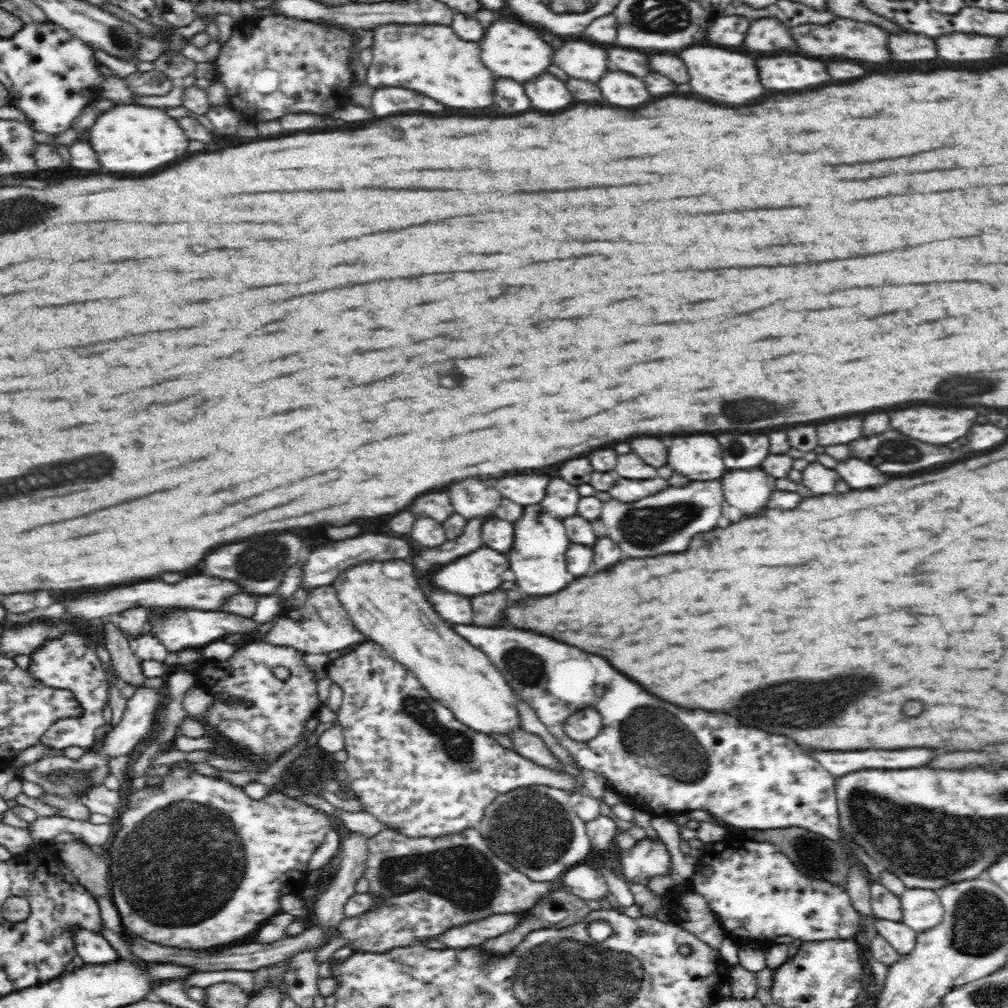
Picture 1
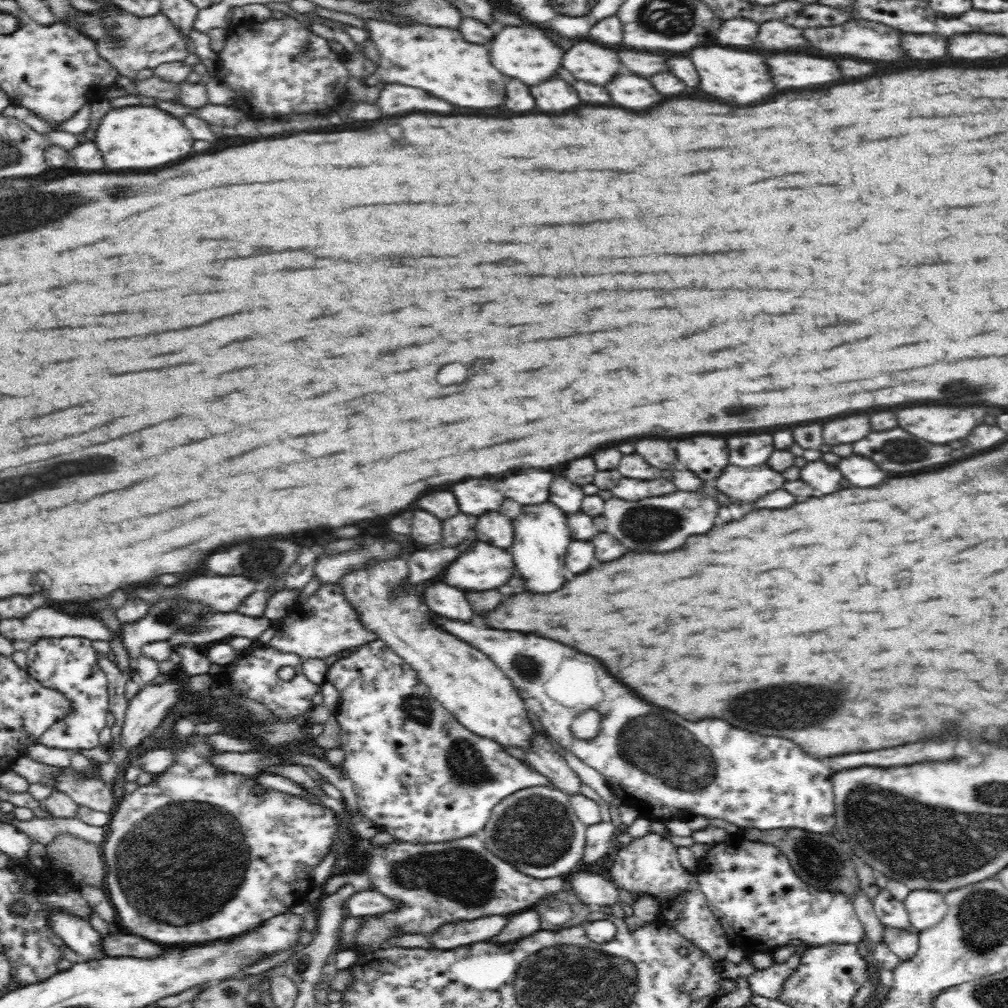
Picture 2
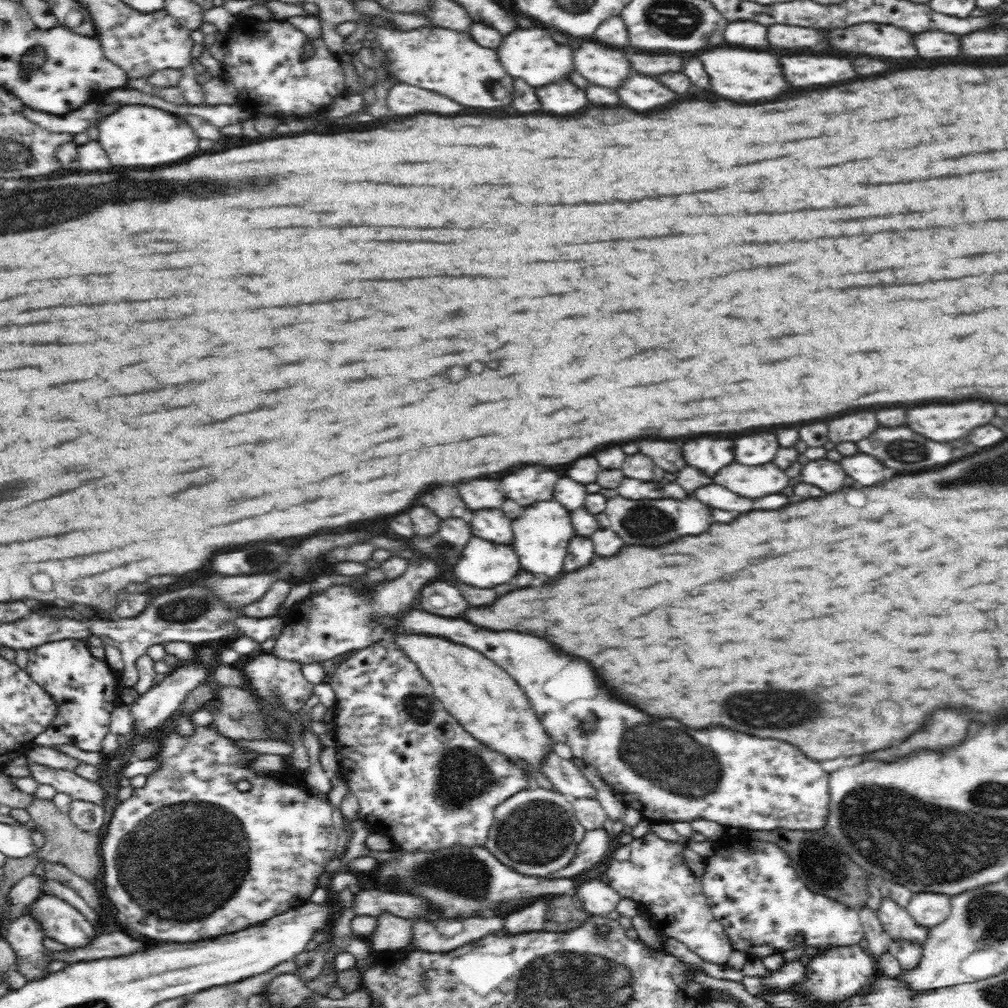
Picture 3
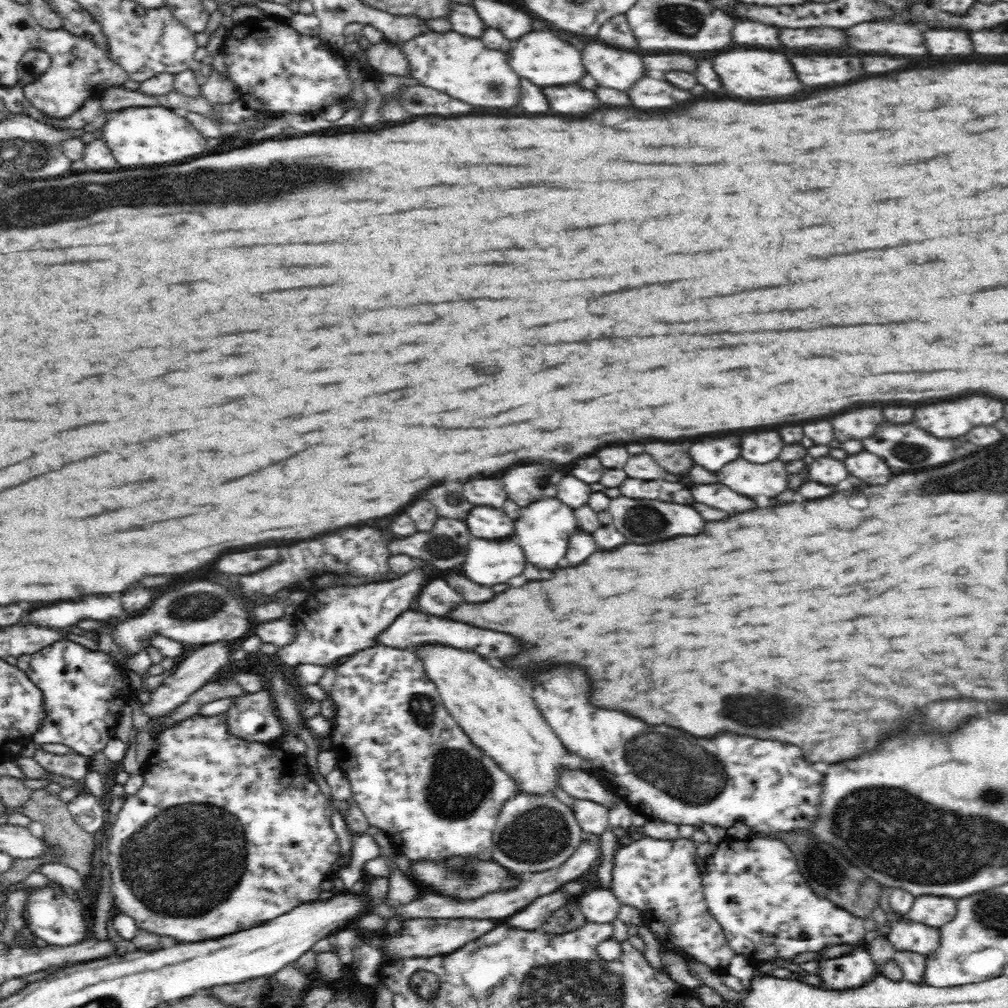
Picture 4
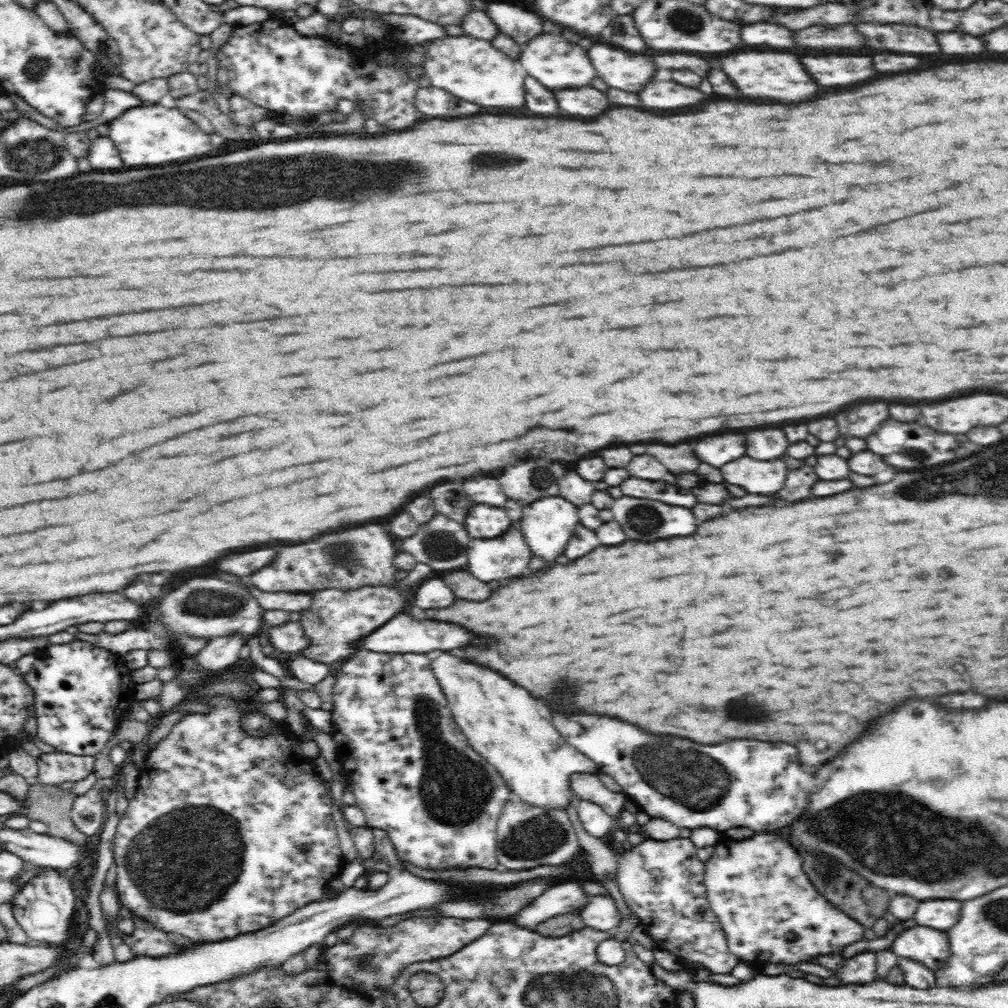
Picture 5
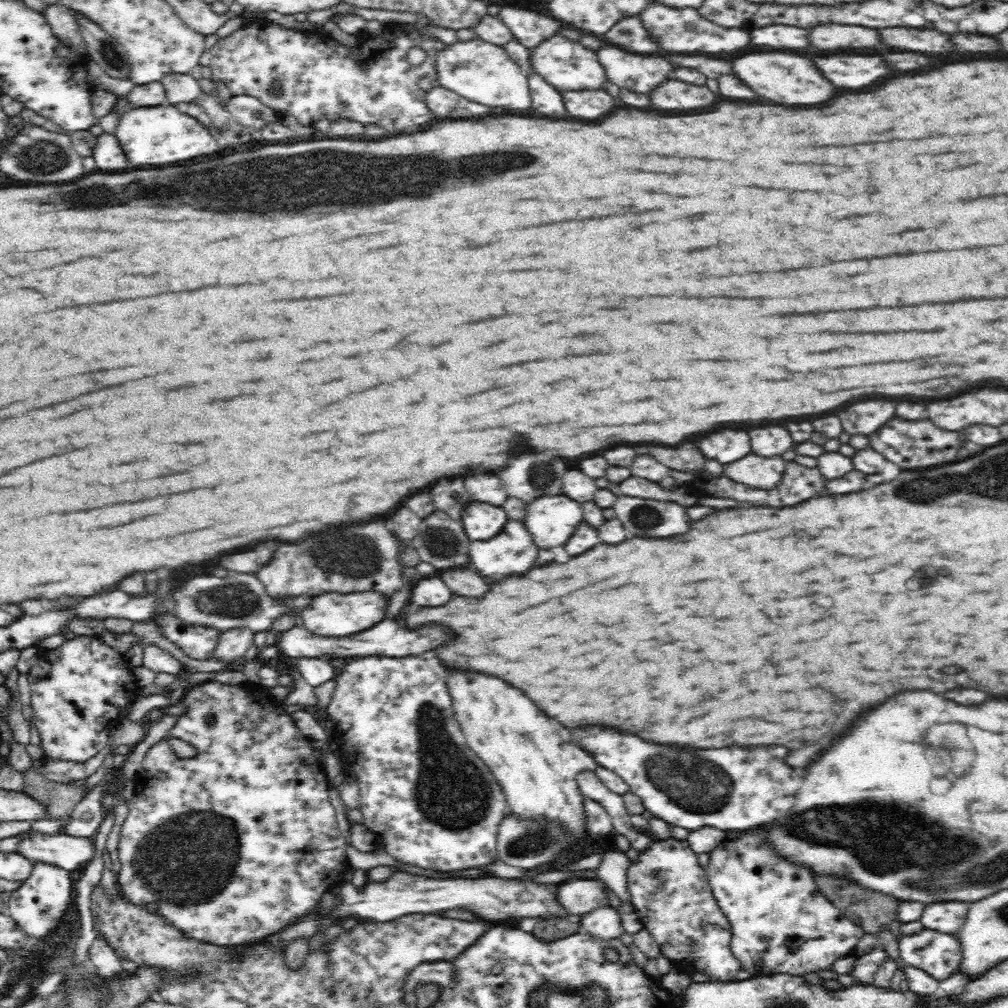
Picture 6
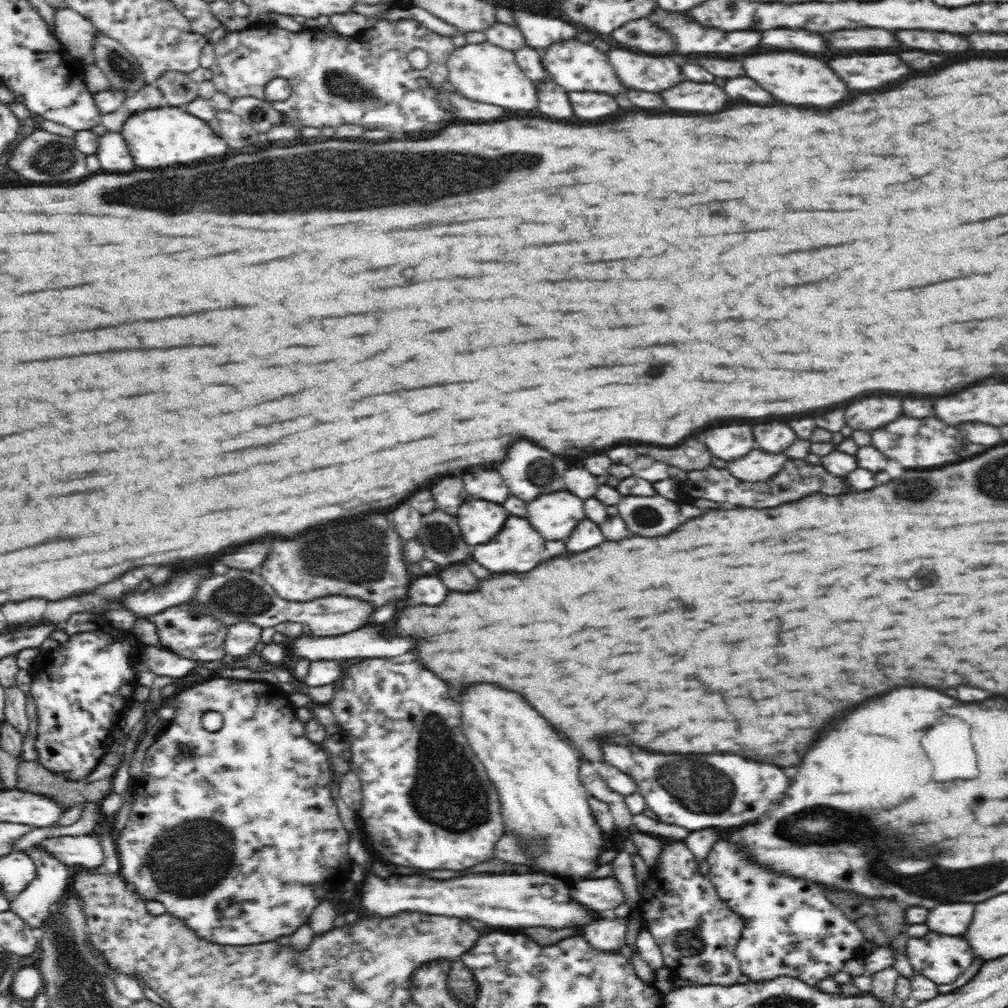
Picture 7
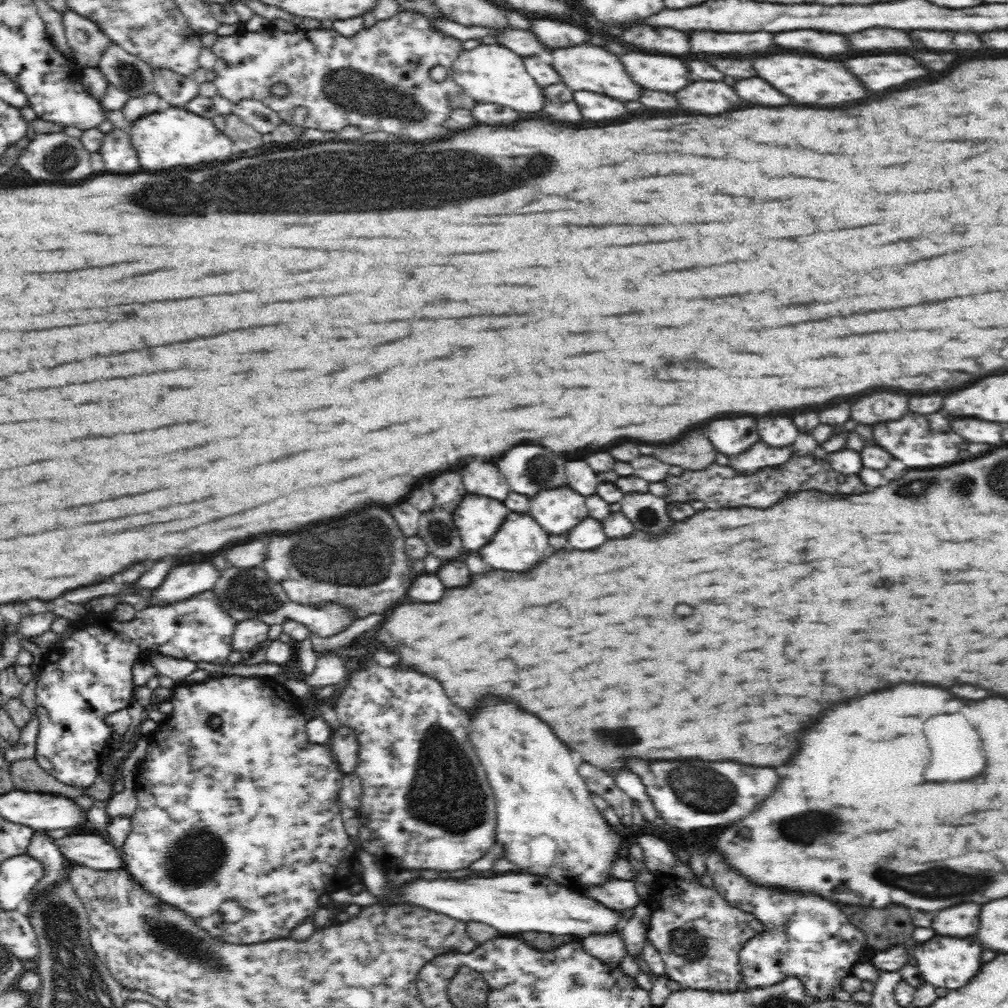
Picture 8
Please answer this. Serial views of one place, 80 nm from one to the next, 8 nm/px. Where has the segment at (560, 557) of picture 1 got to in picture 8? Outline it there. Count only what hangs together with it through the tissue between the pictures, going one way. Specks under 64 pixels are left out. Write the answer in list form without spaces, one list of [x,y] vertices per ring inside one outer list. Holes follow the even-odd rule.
[[[570,488],[548,490],[530,500],[530,516],[548,536],[564,536],[588,516],[584,496]]]

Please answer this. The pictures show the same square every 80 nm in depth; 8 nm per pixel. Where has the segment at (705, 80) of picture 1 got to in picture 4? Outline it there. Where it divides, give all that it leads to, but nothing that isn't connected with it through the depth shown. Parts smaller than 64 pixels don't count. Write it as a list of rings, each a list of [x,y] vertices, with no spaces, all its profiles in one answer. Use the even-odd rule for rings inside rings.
[[[728,50],[718,52],[710,58],[712,70],[720,80],[720,88],[730,98],[740,100],[758,100],[758,98],[784,98],[794,96],[802,90],[802,86],[792,78],[792,70],[788,70],[788,60],[784,54],[764,52],[764,50]]]

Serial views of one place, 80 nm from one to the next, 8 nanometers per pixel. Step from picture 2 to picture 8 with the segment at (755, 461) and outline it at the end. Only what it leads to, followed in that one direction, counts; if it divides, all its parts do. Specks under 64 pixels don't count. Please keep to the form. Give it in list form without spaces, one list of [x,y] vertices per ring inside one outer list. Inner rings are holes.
[[[764,418],[756,428],[760,441],[772,449],[791,446],[798,436],[790,418]]]

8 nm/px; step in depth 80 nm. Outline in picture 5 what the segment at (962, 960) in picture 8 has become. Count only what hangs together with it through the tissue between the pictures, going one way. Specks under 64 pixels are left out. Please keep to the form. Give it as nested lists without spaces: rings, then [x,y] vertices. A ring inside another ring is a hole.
[[[918,924],[900,930],[890,948],[896,956],[916,959],[930,970],[939,967],[949,953],[945,931]]]

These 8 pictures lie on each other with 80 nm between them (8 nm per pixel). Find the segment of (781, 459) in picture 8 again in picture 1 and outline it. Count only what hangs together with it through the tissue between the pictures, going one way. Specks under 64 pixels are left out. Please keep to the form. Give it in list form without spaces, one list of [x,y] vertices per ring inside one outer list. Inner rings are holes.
[[[759,467],[744,470],[726,470],[723,478],[724,496],[730,502],[730,506],[738,508],[742,516],[760,516],[770,502],[772,490],[774,490],[774,478],[764,474]]]

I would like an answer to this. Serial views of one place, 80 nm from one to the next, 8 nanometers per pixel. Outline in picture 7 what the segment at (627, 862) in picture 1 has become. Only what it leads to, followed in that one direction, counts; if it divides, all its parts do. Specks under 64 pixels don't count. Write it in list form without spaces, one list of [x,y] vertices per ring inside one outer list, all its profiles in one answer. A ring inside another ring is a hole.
[[[680,842],[664,844],[654,866],[648,866],[648,878],[640,882],[636,910],[643,914],[644,930],[651,931],[663,954],[663,964],[674,977],[691,980],[696,985],[732,985],[741,975],[740,961],[735,957],[735,946],[740,938],[741,920],[720,900],[712,881],[698,869],[696,855]]]

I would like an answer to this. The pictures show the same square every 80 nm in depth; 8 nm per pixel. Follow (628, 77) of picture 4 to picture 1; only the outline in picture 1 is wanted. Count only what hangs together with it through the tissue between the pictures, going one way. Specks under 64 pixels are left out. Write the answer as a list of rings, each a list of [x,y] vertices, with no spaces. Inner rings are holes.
[[[562,42],[552,52],[552,64],[572,78],[586,78],[590,82],[606,70],[604,50],[586,42]]]

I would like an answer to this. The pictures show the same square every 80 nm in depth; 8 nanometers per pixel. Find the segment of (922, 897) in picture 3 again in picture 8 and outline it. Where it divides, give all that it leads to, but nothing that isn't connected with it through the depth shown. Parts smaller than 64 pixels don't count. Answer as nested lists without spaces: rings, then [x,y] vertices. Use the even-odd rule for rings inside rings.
[[[972,902],[942,908],[932,918],[931,928],[934,928],[936,935],[964,938],[976,930],[976,914],[980,914],[980,906]]]

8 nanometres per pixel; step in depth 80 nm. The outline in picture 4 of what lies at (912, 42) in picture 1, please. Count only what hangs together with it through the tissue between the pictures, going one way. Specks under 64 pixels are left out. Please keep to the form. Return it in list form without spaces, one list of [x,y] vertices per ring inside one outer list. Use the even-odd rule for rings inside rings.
[[[926,30],[922,36],[930,56],[966,56],[972,52],[972,44],[966,32]]]

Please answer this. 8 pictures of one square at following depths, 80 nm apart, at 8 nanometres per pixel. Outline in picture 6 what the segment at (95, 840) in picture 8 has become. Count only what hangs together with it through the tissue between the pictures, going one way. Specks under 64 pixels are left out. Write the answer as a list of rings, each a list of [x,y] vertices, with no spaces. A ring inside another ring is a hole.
[[[24,831],[15,837],[15,852],[33,865],[41,862],[57,866],[62,870],[74,871],[87,865],[95,856],[94,841],[58,832],[44,834]]]

